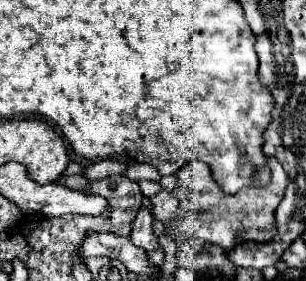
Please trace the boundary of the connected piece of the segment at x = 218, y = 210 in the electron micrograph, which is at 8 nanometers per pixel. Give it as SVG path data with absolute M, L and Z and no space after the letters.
M273 156L267 158L271 180L265 186L245 186L237 194L223 194L221 186L213 180L213 174L205 162L189 162L179 170L179 182L175 190L161 190L151 198L153 202L153 216L161 222L175 218L179 224L175 228L165 228L165 234L173 240L179 238L179 232L185 232L195 252L201 252L205 244L217 244L225 250L235 248L235 236L239 230L245 230L245 240L267 242L277 234L275 224L275 208L279 206L285 188L289 184L289 176L285 174L281 162Z

